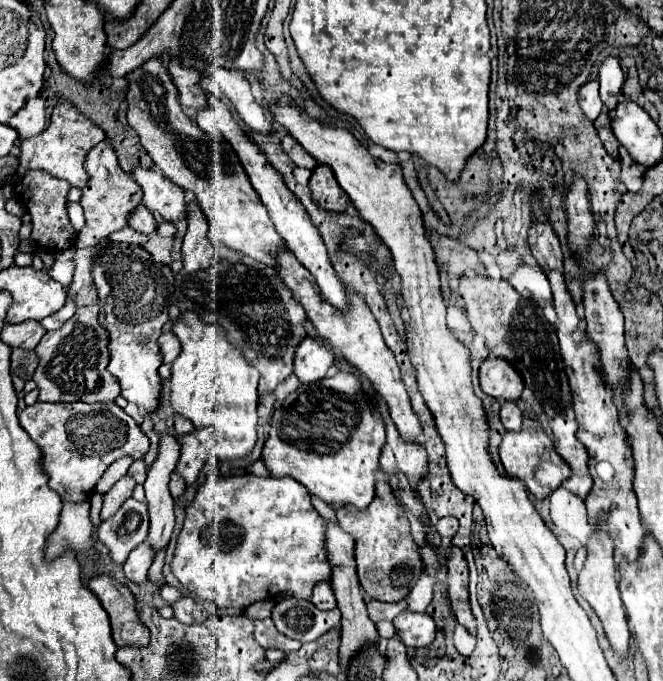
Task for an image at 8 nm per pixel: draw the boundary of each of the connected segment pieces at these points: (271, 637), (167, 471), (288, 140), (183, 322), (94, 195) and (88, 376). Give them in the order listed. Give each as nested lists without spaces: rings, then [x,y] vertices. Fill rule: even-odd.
[[[267,618],[267,620],[255,620],[255,632],[253,632],[253,636],[255,636],[255,640],[257,640],[259,646],[263,646],[263,648],[279,648],[285,654],[301,648],[301,642],[289,640],[287,636],[281,636],[281,632],[277,632],[277,628],[275,628],[275,624],[273,624],[271,618]]]
[[[159,430],[159,454],[157,460],[149,466],[147,470],[147,480],[143,484],[145,494],[147,494],[147,506],[149,506],[149,518],[151,518],[151,526],[149,526],[149,542],[153,546],[153,550],[157,548],[165,548],[169,542],[169,536],[173,532],[175,526],[175,516],[173,516],[173,498],[169,494],[169,480],[171,480],[171,472],[175,470],[175,464],[179,460],[179,440],[175,436],[171,436],[165,430]]]
[[[285,136],[283,142],[281,142],[285,154],[295,162],[295,166],[299,168],[307,168],[307,170],[313,170],[317,166],[317,160],[313,156],[309,156],[297,142],[293,142],[291,136]]]
[[[185,312],[181,320],[173,322],[171,332],[181,340],[183,348],[181,356],[173,362],[169,378],[169,400],[173,410],[191,420],[195,428],[215,428],[215,446],[211,448],[211,456],[219,462],[247,458],[257,442],[259,371],[245,364],[241,352],[227,342],[223,328],[203,324],[193,312]]]
[[[99,142],[95,148],[89,150],[89,154],[85,156],[85,170],[89,174],[89,182],[83,188],[83,196],[79,200],[83,212],[85,212],[85,228],[81,230],[81,234],[77,236],[77,248],[93,248],[99,242],[103,242],[109,234],[123,230],[129,226],[129,216],[133,214],[133,210],[141,204],[143,192],[139,188],[139,184],[133,180],[133,176],[125,174],[119,164],[117,164],[117,156],[113,152],[113,148],[109,146],[109,142]]]
[[[99,304],[77,308],[73,318],[69,318],[59,330],[47,332],[41,338],[41,342],[37,344],[35,354],[39,356],[39,366],[35,370],[33,380],[39,388],[39,400],[41,402],[77,402],[77,400],[83,400],[83,402],[113,402],[121,394],[117,380],[113,380],[113,374],[107,370],[107,366],[109,366],[109,352],[107,352],[109,334],[99,324],[99,308],[101,308]]]

